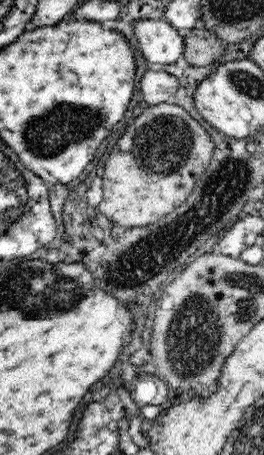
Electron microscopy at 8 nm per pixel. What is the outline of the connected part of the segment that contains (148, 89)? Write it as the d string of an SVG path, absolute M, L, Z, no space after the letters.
M148 69L140 79L140 91L144 95L142 105L155 106L170 101L178 87L178 78L175 75L164 70L156 72Z

